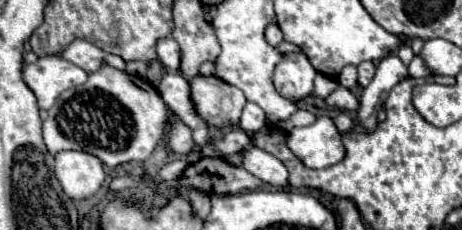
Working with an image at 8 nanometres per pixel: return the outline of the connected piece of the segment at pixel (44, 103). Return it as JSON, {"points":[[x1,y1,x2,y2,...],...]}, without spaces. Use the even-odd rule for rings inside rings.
{"points":[[60,55,40,57,36,63,26,65,22,71,24,83,32,89,38,99,40,109,50,109,56,97,88,79,88,73,74,63,62,59]]}

